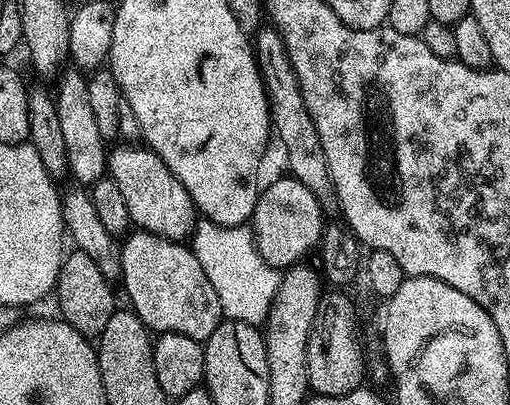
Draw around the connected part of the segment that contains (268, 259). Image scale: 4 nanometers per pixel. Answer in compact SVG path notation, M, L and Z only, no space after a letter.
M282 176L272 185L262 186L249 228L261 259L265 259L265 263L274 269L286 271L292 265L300 264L306 258L303 256L318 246L325 228L325 214L309 187L303 186L296 177Z

